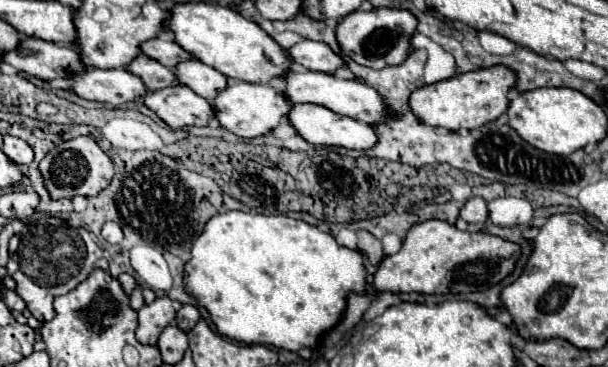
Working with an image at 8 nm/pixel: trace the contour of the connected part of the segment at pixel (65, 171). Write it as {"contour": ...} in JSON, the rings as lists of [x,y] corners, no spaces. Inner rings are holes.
{"contour":[[[77,136],[73,140],[61,142],[55,146],[47,156],[39,162],[39,172],[43,178],[43,184],[51,196],[51,200],[61,198],[73,198],[73,196],[97,196],[101,190],[105,190],[113,180],[113,162],[111,158],[97,146],[97,142],[91,136]]]}

